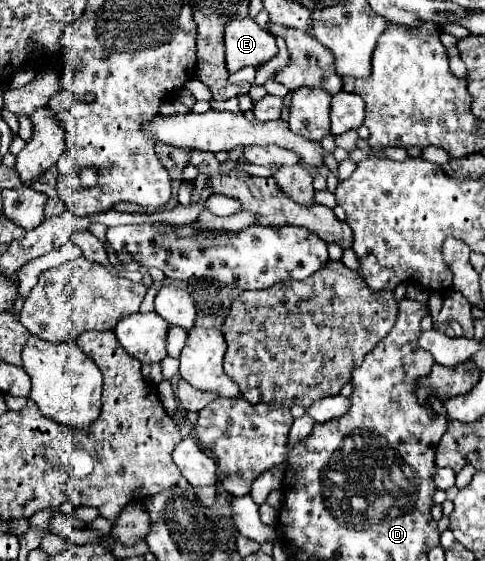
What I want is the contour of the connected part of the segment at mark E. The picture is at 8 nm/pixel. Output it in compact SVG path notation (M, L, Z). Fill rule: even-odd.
M251 17L235 19L225 27L227 71L235 73L241 67L259 67L279 53L275 37L263 31Z

